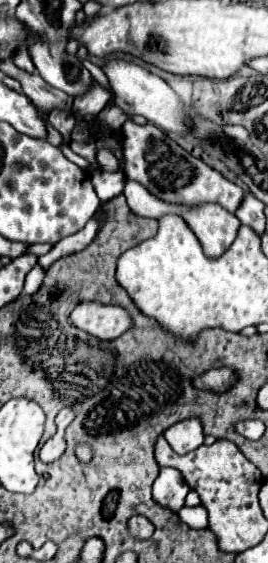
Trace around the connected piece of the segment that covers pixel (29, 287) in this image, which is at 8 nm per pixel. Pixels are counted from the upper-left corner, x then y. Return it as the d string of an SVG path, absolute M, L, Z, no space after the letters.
M37 265L37 267L33 267L33 271L27 275L27 279L25 279L25 289L23 289L23 293L35 293L39 287L41 287L41 283L43 283L43 275L45 275L45 271Z

